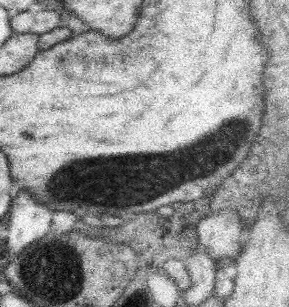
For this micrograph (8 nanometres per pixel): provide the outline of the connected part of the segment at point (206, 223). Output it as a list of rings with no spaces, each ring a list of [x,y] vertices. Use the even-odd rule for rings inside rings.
[[[226,208],[219,212],[209,211],[207,215],[196,221],[194,227],[196,233],[195,242],[203,247],[203,251],[213,260],[214,266],[217,260],[225,260],[229,263],[239,255],[239,250],[241,250],[241,238],[239,235],[243,228],[242,222],[234,210]]]

